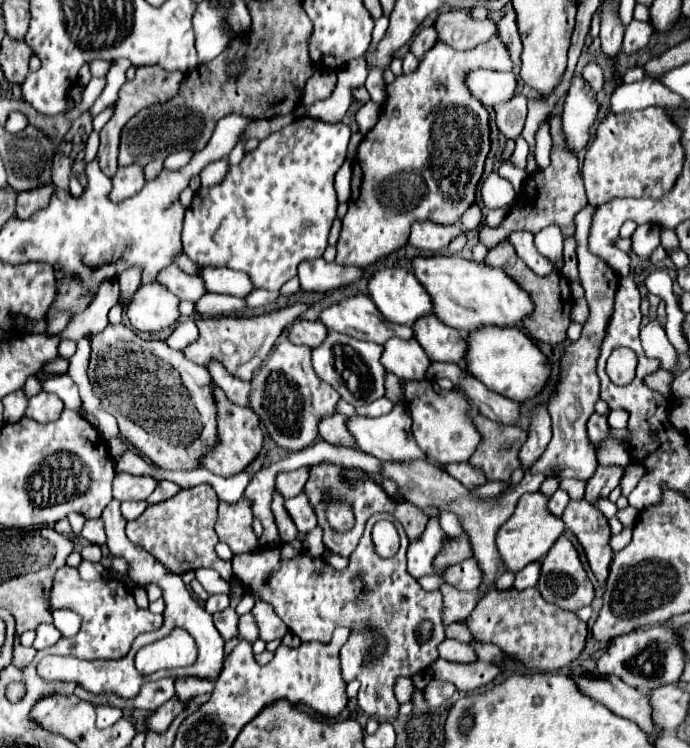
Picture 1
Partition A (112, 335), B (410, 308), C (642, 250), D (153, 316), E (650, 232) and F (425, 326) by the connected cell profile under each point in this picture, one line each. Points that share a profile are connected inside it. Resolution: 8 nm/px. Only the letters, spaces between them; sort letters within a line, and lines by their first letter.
A
B
C E
D
F

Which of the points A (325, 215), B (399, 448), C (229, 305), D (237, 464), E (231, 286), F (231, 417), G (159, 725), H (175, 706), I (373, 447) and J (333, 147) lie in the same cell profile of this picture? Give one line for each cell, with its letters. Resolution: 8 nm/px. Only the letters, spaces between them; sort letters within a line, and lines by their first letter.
A J
B I
C
D F
E
G H

